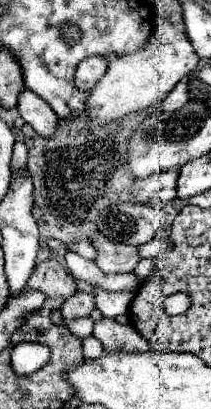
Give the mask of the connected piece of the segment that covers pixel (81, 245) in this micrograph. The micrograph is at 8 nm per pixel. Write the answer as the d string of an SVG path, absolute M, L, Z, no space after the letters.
M80 239L80 241L72 241L68 245L68 251L80 255L80 257L86 257L86 259L94 259L94 247L86 241L86 239Z

